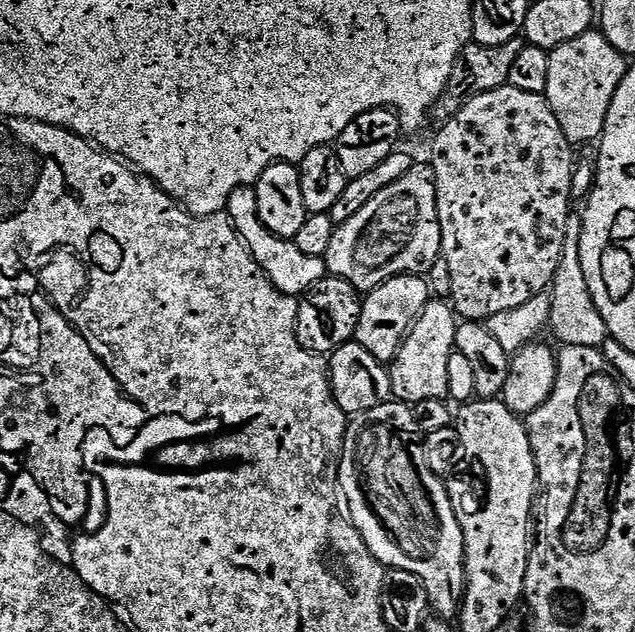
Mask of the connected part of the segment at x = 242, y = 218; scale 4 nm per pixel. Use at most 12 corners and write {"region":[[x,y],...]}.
{"region":[[256,187],[229,195],[227,215],[283,294],[304,297],[326,279],[303,254],[259,216]]}

